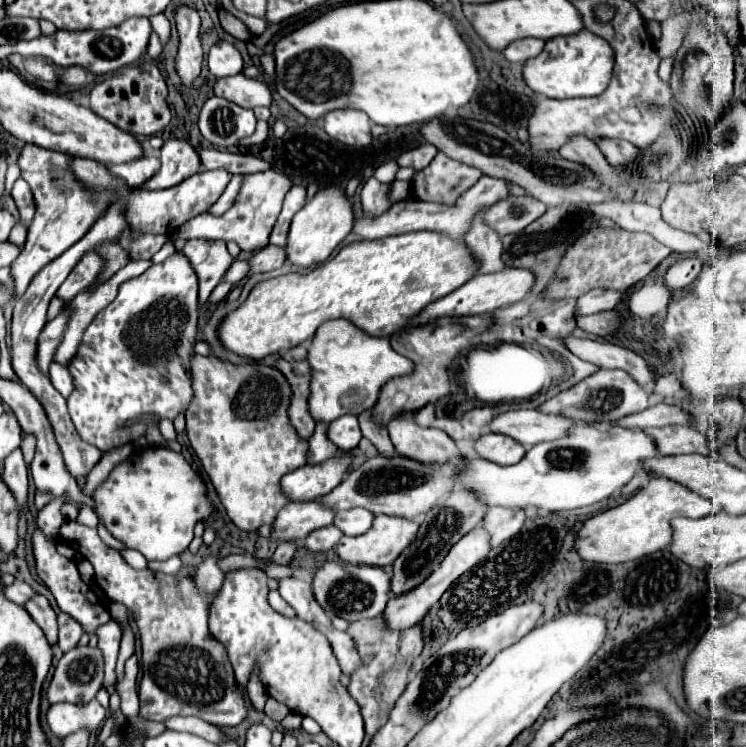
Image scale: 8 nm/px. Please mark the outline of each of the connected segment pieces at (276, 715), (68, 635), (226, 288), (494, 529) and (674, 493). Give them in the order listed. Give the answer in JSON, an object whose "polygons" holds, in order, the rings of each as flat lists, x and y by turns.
{"polygons":[[[268,697,264,707,265,714,272,720,281,722,283,718,290,712,288,707,272,697]],[[59,613,57,615,57,623,59,623,59,639,57,639,57,645,59,649,65,653,69,649,73,649,79,641,79,637,83,635,83,629,81,625,67,613]],[[221,281,215,289,213,289,213,293,211,293,211,297,209,297,209,301,211,303,221,303,225,297,227,297,227,293,231,291,231,283,227,283,227,281]],[[491,507,485,515,485,529,491,533,491,545,499,545,501,541,515,537,525,523,525,509,507,509,507,507]],[[653,477,647,487,639,489,623,505,613,507,605,513,599,513,599,515,587,519,577,535,575,547,581,555,581,559,585,559,585,561,595,561,595,563,633,561,633,559,651,555,651,553,671,545,671,539,673,539,671,519,675,519,679,515,697,519,697,517,705,517,719,509,723,509,723,507,719,507,711,499,705,499,703,495,689,491,681,483,677,485,671,479]]]}

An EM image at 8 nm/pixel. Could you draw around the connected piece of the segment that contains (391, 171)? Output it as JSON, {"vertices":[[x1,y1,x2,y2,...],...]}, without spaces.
{"vertices":[[389,161,389,163,383,163,377,171,375,171,375,179,379,183,391,183,395,179,395,173,397,173,397,163,395,161]]}

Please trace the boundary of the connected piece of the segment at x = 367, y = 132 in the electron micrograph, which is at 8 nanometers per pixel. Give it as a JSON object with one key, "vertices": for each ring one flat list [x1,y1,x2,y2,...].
{"vertices":[[357,109,329,111,323,117,323,129,349,147,367,147,373,139,369,117]]}

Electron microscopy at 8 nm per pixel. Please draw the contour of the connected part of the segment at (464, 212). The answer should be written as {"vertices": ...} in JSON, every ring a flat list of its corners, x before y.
{"vertices":[[483,175,471,189,467,189,461,195,461,199,457,199,457,203,453,207,437,205,437,203,421,203,421,201,401,201,401,203,391,205,389,211,385,211,379,217,355,219,353,233,359,235,361,239,381,239,387,235,401,235,401,233,411,233,411,231,439,231,439,233,445,233,453,239,461,239,465,235,465,229,471,223,469,219,473,219,473,215,479,213,481,209,489,209,495,201,503,199,505,195,509,195,507,181]]}

